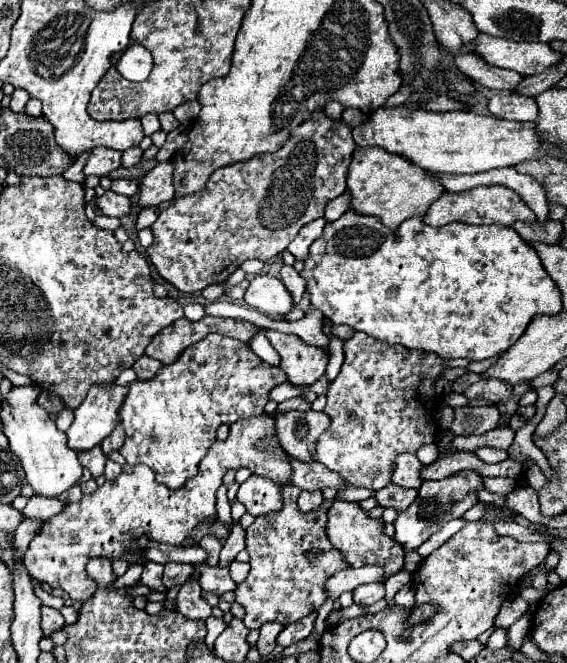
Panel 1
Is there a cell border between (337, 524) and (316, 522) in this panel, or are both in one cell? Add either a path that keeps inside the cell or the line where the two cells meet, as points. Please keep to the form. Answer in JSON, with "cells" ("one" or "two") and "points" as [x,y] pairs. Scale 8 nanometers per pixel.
{"cells":"two","points":[[332,501],[332,505],[327,509],[328,523],[326,532],[328,533],[331,545],[342,551],[343,557],[346,558],[351,567]]}

